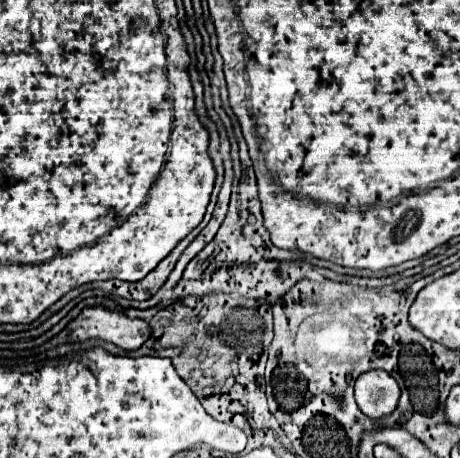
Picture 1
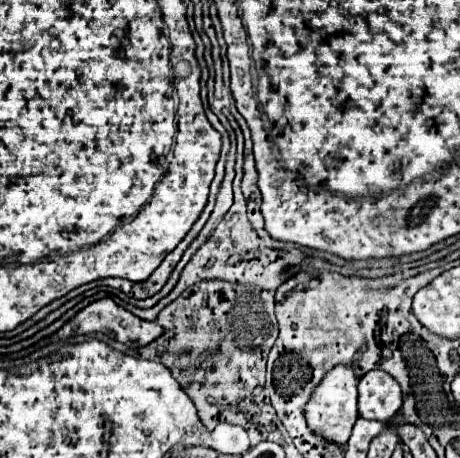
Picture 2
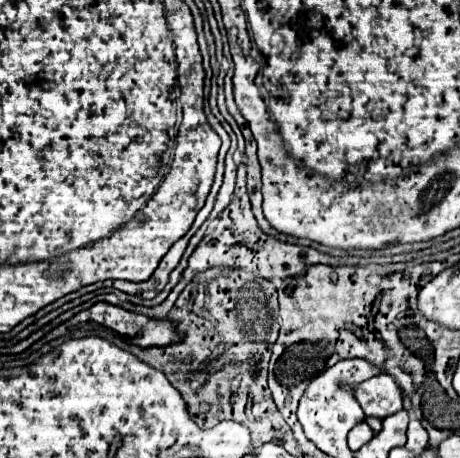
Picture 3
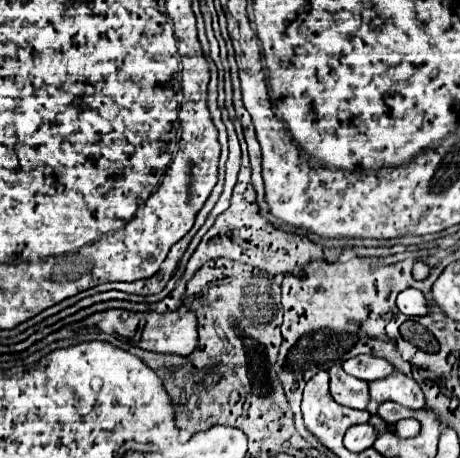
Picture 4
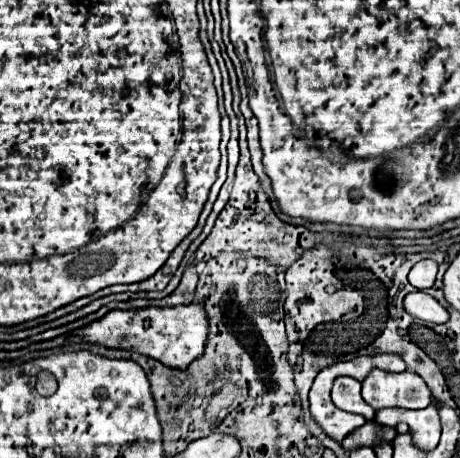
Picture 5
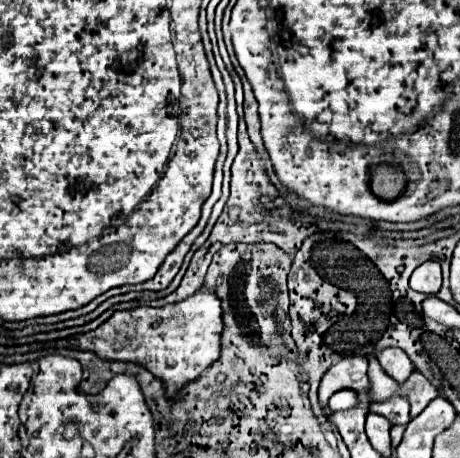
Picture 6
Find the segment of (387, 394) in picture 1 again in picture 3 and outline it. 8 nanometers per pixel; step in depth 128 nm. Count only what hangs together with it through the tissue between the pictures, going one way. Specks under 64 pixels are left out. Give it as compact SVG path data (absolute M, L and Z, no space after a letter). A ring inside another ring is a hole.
M386 372L376 374L370 380L358 384L354 390L354 396L362 406L366 414L365 421L372 428L374 435L382 427L382 420L378 418L386 418L402 410L402 390L396 384L396 380Z

